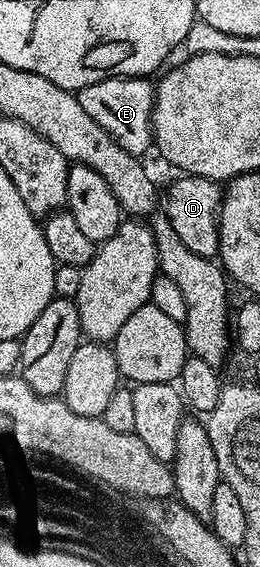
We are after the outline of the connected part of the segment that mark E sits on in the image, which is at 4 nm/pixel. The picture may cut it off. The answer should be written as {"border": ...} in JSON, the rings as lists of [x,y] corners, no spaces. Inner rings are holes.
{"border":[[[113,76],[100,82],[92,82],[92,86],[84,86],[76,93],[80,106],[84,106],[84,111],[98,125],[104,126],[104,130],[108,130],[108,134],[112,134],[112,138],[116,138],[116,142],[124,146],[124,150],[139,158],[145,157],[144,154],[149,148],[151,151],[154,139],[156,88],[153,83],[149,84],[150,82],[141,76]]]}

